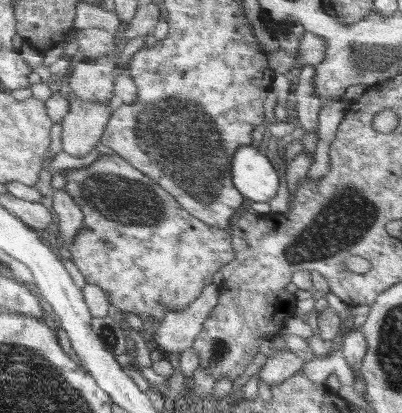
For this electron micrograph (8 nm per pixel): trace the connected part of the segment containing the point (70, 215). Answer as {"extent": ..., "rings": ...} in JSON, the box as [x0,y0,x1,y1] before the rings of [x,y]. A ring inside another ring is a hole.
{"extent":[50,189,83,245],"rings":[[[64,189],[55,190],[52,200],[50,210],[58,216],[60,236],[69,245],[82,228],[83,212]]]}

